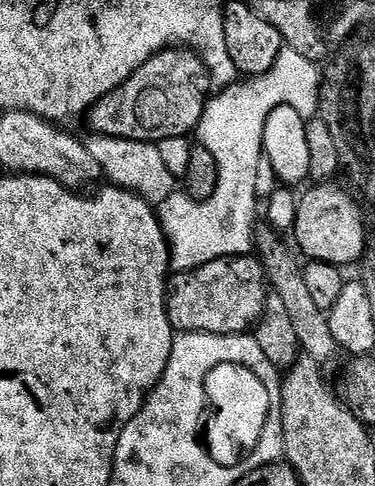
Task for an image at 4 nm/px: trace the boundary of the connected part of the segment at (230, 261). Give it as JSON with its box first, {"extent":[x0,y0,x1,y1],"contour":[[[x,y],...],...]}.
{"extent":[166,257,270,334],"contour":[[[255,257],[219,258],[210,264],[202,264],[193,270],[177,273],[175,277],[166,286],[168,319],[173,331],[181,334],[246,334],[264,314],[264,303],[268,301],[270,283],[263,266]]]}

